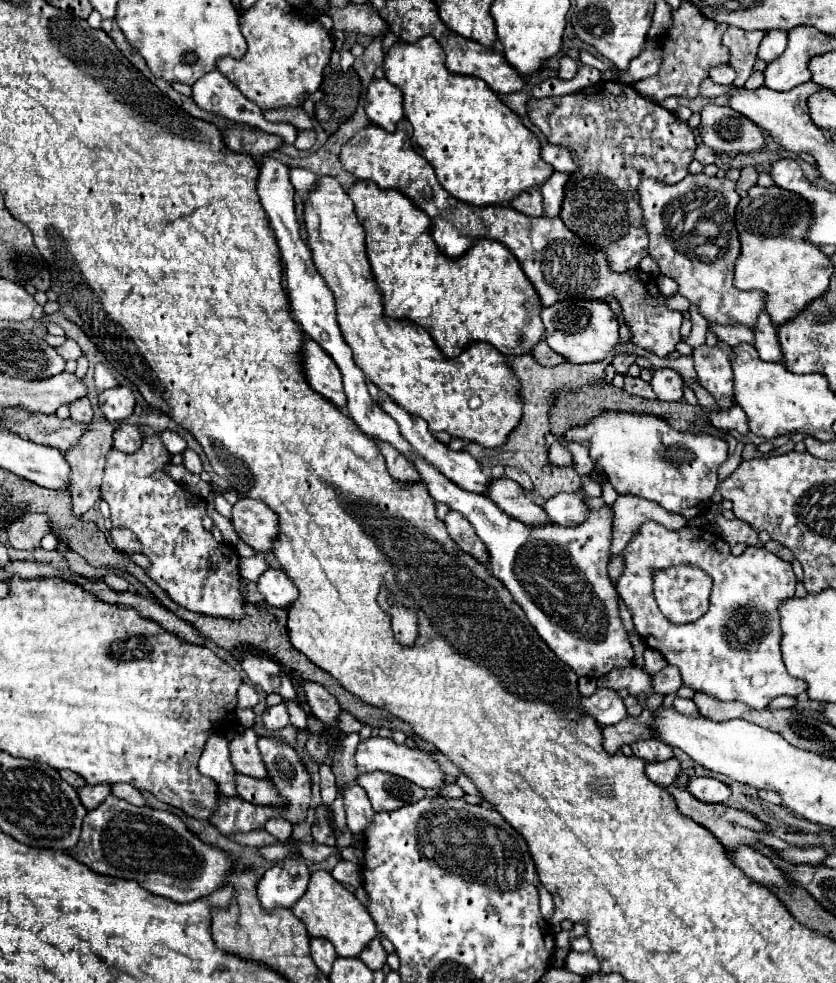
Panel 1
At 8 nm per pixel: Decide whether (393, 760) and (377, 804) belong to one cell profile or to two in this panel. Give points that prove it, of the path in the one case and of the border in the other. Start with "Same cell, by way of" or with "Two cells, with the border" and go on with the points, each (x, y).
Two cells, with the border (360, 775), (377, 771), (389, 772), (413, 782), (416, 786), (420, 786), (420, 788), (425, 788), (428, 794)

